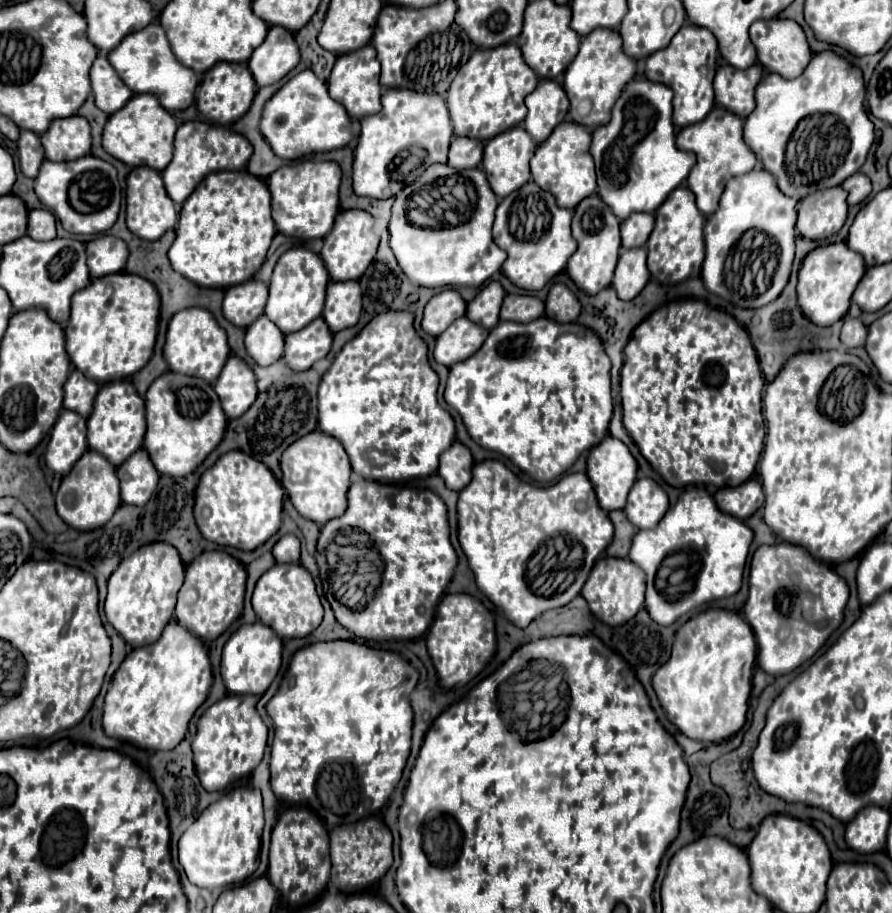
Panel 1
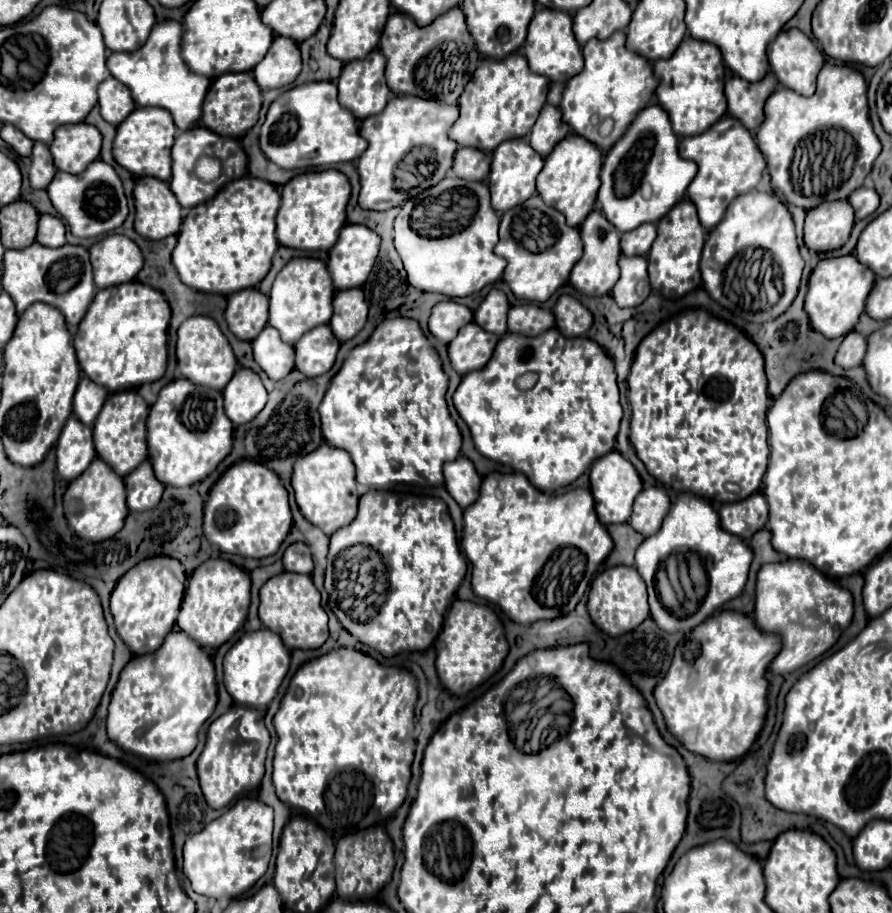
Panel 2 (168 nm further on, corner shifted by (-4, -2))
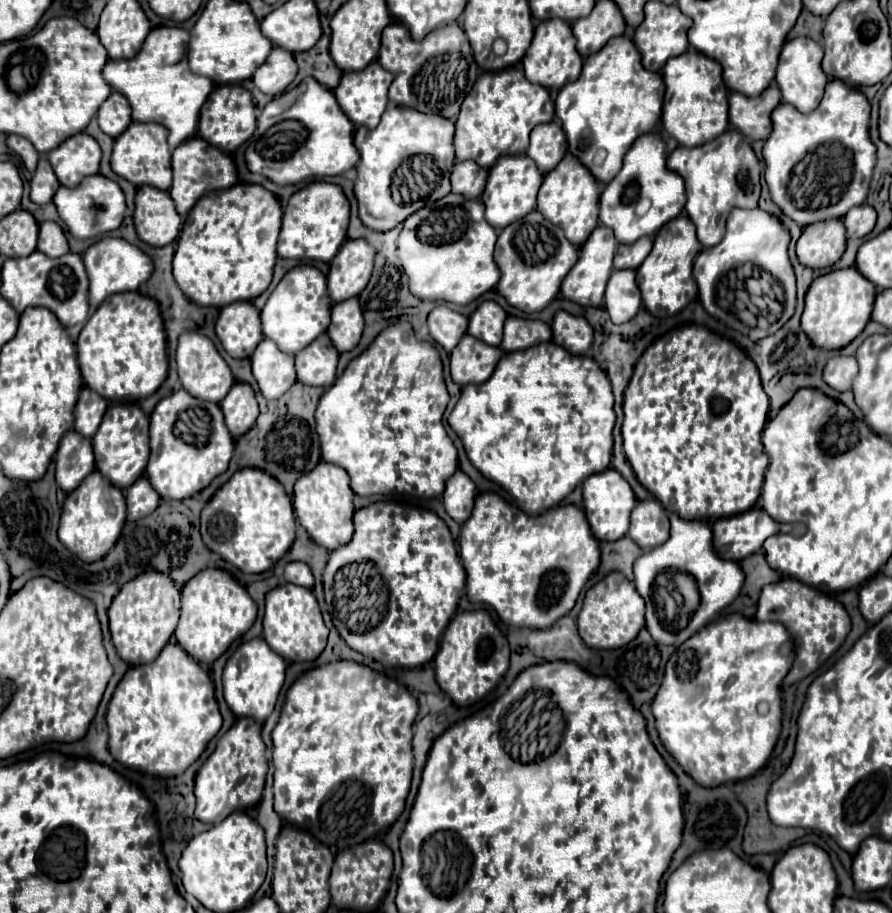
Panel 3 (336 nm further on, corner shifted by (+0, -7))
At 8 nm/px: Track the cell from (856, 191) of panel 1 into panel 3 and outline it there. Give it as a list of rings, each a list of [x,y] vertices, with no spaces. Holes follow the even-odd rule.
[[[864,204],[864,208],[852,208],[852,212],[844,216],[848,238],[864,238],[866,234],[872,232],[874,224],[876,224],[876,210],[868,204]]]

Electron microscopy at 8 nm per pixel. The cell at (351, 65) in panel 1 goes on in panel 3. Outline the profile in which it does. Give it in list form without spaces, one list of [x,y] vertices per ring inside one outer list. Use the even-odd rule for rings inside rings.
[[[378,62],[360,72],[346,72],[334,96],[354,126],[376,128],[388,104],[388,88],[394,76]]]

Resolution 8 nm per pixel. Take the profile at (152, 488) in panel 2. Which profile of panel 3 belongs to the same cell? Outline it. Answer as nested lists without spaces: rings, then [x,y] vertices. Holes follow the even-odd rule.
[[[142,476],[132,484],[132,488],[126,490],[126,502],[128,502],[128,520],[134,522],[152,514],[160,504],[160,496],[152,488],[152,484],[148,484],[148,478]]]

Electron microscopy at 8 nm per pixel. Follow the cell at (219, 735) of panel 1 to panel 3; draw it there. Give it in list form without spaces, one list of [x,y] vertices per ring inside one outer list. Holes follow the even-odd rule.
[[[240,718],[236,724],[218,740],[214,754],[204,762],[196,774],[196,818],[204,824],[218,824],[236,810],[256,806],[262,798],[268,762],[266,746],[260,738],[260,728],[252,718]]]

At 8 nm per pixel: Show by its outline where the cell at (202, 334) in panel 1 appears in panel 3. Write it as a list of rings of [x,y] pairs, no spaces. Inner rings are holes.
[[[184,332],[180,336],[178,350],[176,350],[176,362],[178,362],[178,376],[180,376],[180,382],[182,382],[184,390],[190,392],[192,396],[200,398],[200,400],[220,404],[220,400],[224,400],[224,396],[228,394],[228,390],[234,384],[234,376],[232,376],[228,364],[218,354],[212,340],[202,336],[202,334]]]

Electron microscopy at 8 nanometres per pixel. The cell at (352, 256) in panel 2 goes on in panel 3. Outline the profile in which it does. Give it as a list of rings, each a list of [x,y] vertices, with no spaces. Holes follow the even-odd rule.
[[[346,240],[330,262],[328,292],[334,302],[358,296],[372,274],[374,248],[366,240]]]

